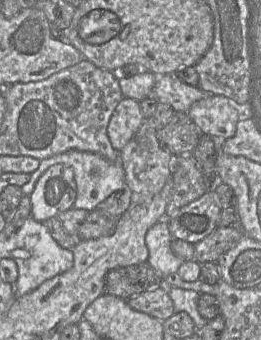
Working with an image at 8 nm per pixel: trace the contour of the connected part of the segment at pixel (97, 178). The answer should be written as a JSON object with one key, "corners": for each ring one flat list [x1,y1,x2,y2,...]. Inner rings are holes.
{"corners":[[69,150,64,153,41,160,39,167,33,173,31,173,30,180,21,186,23,196,30,196,41,175,50,166,57,163,70,166,74,171,77,194,73,207,76,209,85,209,89,212,94,211,99,203,108,198,112,193,122,189,126,184,124,169,121,164,121,155,119,156,119,161,110,162,96,153]]}

